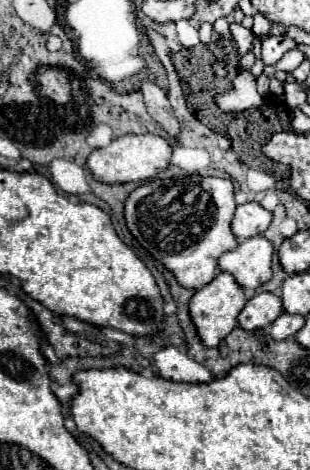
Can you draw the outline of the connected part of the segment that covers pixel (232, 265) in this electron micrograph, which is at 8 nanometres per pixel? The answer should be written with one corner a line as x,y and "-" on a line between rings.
253,236
243,240
235,250
225,252
219,258
219,268
233,274
243,288
259,288
273,278
271,258
273,242
265,236

